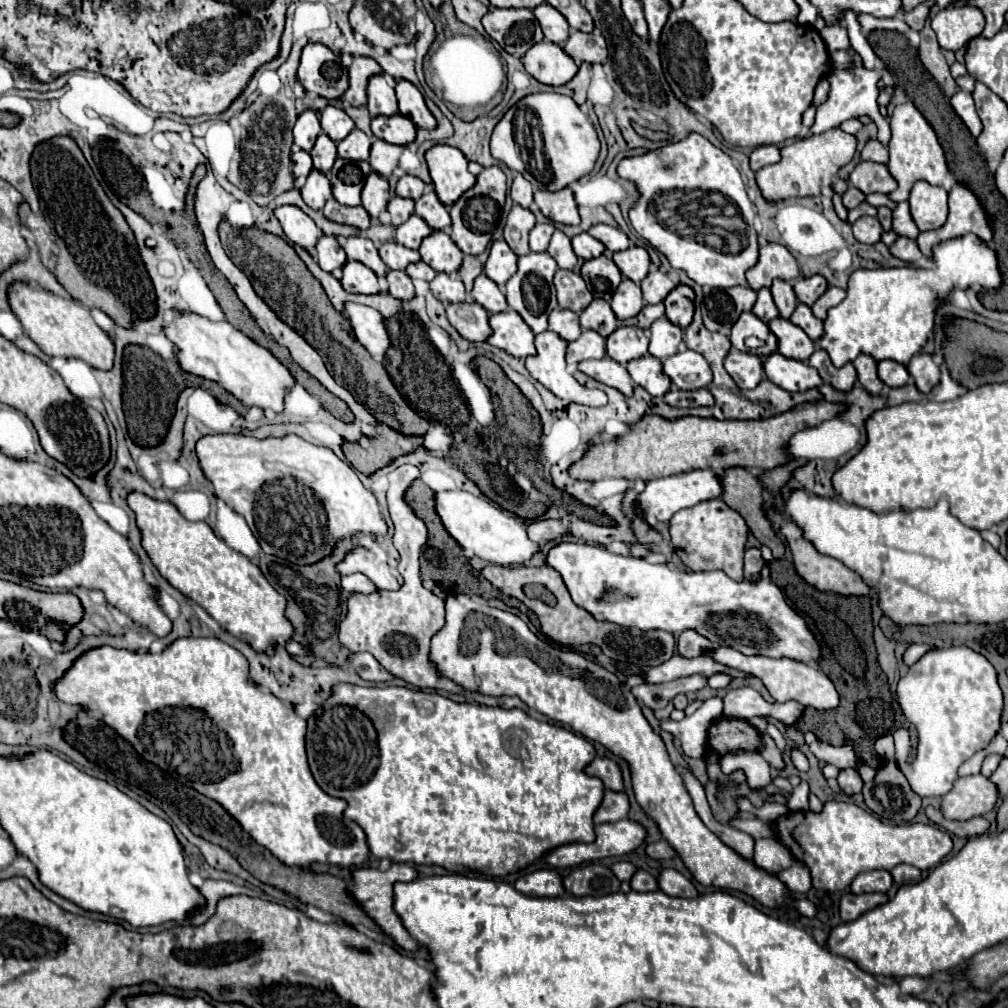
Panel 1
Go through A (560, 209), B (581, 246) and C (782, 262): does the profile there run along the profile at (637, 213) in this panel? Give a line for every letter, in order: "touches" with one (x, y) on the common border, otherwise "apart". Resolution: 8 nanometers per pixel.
A: apart
B: apart
C: touches (751, 267)

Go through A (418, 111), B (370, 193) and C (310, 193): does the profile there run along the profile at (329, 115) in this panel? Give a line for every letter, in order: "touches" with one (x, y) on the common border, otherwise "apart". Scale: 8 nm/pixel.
A: apart
B: apart
C: apart

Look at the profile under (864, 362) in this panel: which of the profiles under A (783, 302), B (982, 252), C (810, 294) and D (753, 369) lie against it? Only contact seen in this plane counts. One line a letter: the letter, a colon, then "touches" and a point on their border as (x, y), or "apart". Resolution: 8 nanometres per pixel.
A: apart
B: touches (865, 354)
C: apart
D: apart

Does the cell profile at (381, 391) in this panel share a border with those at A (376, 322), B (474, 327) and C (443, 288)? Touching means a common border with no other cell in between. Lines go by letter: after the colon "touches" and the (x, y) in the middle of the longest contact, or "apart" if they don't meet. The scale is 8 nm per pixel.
A: touches (358, 340)
B: apart
C: apart

